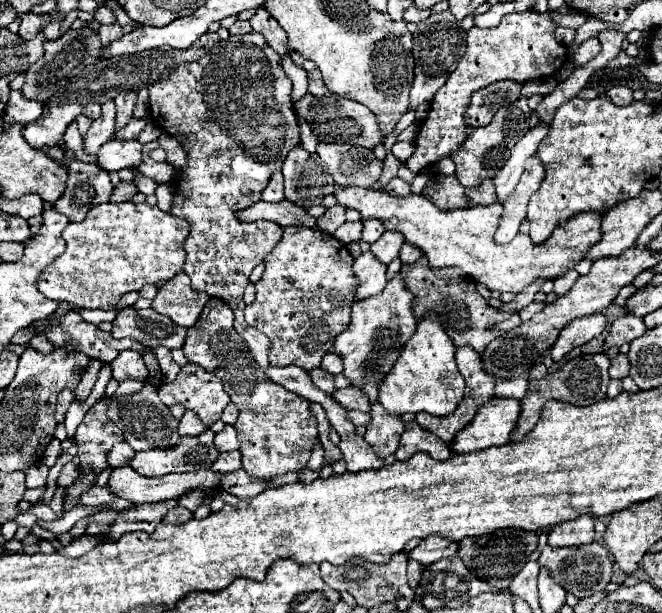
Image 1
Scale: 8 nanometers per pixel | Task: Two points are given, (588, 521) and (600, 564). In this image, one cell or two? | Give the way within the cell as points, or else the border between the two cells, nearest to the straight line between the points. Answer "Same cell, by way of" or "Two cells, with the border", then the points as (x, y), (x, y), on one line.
Two cells, with the border (546, 544), (553, 547), (576, 547), (581, 546), (582, 544), (589, 544), (598, 540)

